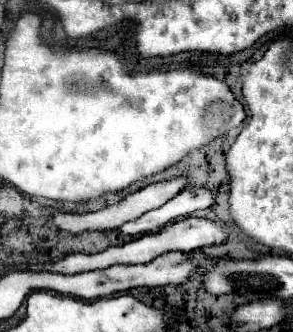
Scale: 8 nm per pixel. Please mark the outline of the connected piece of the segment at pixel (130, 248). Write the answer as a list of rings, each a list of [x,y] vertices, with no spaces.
[[[186,217],[186,219],[178,219],[170,225],[166,225],[164,229],[156,231],[156,233],[146,233],[138,239],[132,239],[130,243],[118,245],[118,247],[108,247],[102,253],[96,255],[84,255],[84,253],[72,253],[66,255],[62,261],[52,263],[52,265],[34,265],[34,267],[16,267],[16,269],[30,269],[30,271],[58,271],[58,273],[82,273],[82,271],[96,271],[96,269],[106,269],[110,265],[136,265],[136,263],[148,263],[152,259],[156,259],[162,253],[168,251],[194,251],[200,247],[208,247],[208,245],[222,245],[228,241],[228,233],[224,229],[224,225],[214,223],[212,219],[200,219],[200,217]]]

